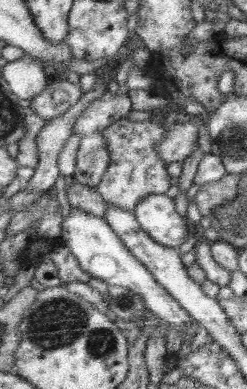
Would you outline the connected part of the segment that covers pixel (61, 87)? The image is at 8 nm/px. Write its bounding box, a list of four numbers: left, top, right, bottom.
[29,80,83,121]

